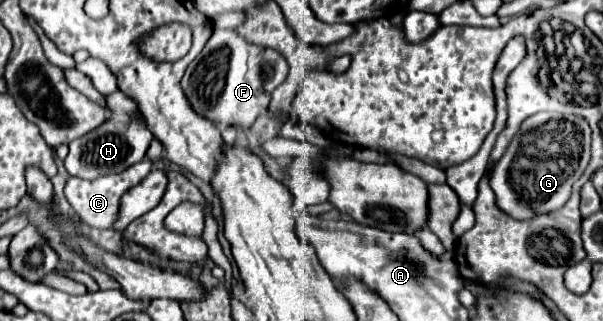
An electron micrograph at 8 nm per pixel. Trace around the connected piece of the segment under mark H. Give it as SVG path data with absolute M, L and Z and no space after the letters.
M117 90L115 94L107 96L107 106L109 106L111 116L101 126L69 142L69 154L63 160L69 176L83 178L83 180L95 180L101 176L119 174L145 158L145 152L149 148L153 134L149 132L145 120L137 116L137 104L129 96L125 96L121 90Z

